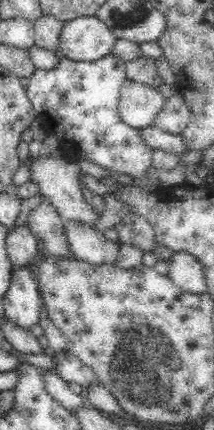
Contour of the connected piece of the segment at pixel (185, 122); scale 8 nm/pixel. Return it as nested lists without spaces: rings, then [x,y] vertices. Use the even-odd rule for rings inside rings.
[[[172,94],[165,100],[162,109],[155,117],[153,126],[168,134],[182,134],[182,131],[192,122],[190,106],[186,104],[182,94]]]

